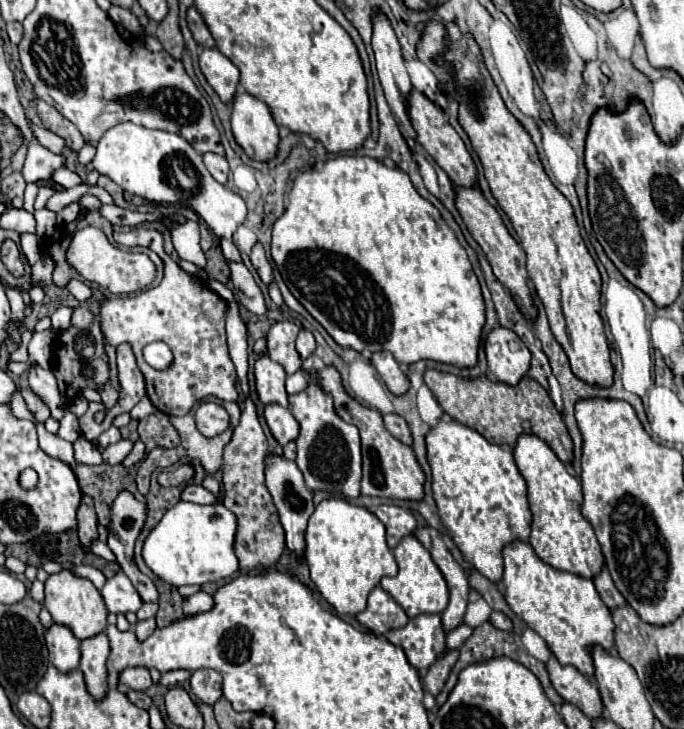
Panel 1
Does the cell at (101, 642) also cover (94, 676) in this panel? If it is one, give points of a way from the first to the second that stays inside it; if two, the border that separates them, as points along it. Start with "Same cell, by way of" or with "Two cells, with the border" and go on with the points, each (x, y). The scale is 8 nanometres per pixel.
Same cell, by way of (99, 659)

